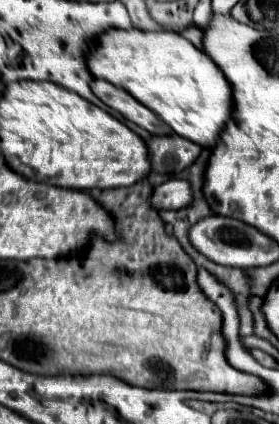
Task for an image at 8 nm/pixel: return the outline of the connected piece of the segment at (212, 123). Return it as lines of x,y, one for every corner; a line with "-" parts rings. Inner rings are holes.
109,29
87,57
93,77
115,83
155,111
177,135
201,147
215,147
233,113
233,93
223,71
175,31

